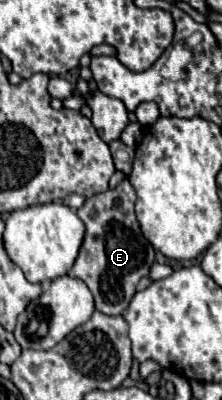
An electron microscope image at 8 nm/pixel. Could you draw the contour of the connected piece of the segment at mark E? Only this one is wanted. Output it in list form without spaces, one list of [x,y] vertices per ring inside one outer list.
[[[125,178],[117,184],[117,188],[109,188],[97,196],[87,198],[77,210],[77,216],[85,224],[85,238],[69,276],[81,278],[95,296],[95,308],[109,316],[117,316],[127,310],[137,282],[149,274],[149,268],[155,262],[155,250],[145,240],[133,206],[135,190]]]

